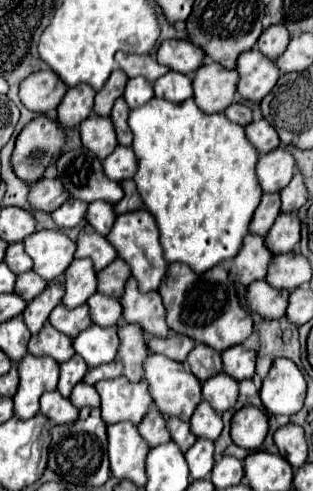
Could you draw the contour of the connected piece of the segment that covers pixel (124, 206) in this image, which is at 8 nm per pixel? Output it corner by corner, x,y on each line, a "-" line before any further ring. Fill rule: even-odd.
123,180
121,182
123,190
125,190
125,196
121,202
115,204
115,212
117,214
125,214
125,212
131,212
131,210
139,210
143,208
143,202
141,202
141,196
137,194
137,186
133,180

